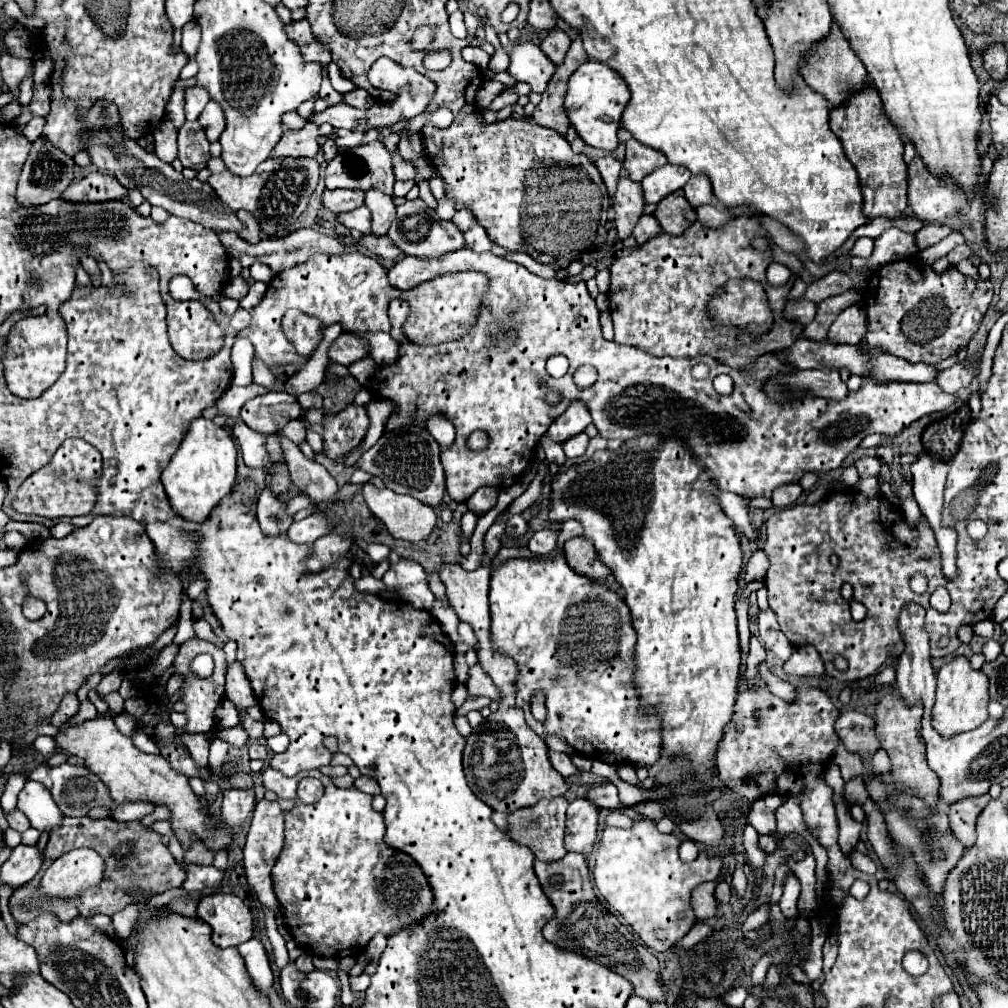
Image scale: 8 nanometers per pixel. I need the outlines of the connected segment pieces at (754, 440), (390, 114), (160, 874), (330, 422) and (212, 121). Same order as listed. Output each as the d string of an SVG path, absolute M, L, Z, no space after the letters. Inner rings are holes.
M468 247L446 253L442 257L432 257L428 259L427 264L426 257L406 255L388 271L388 279L392 287L408 290L438 275L460 271L482 271L490 275L490 295L486 295L486 303L480 311L476 327L472 327L470 333L466 333L466 337L452 343L440 343L440 345L412 343L402 331L410 315L410 307L406 301L394 299L390 303L390 323L392 323L390 335L400 343L400 357L394 365L380 367L372 379L372 389L378 391L378 397L392 399L398 405L398 411L394 415L396 421L388 421L386 431L404 427L410 423L422 427L426 417L434 413L442 413L454 423L456 439L452 447L442 451L442 465L446 471L446 489L454 501L466 501L482 485L504 489L520 481L520 475L524 473L524 469L528 469L534 461L534 449L538 445L538 439L548 431L550 423L566 409L568 399L582 399L584 403L588 403L592 421L598 427L598 433L606 441L610 439L628 441L642 435L662 435L662 437L676 435L676 439L686 445L686 449L694 455L694 459L702 461L704 467L714 475L718 489L732 491L746 499L754 499L754 497L770 499L776 487L786 483L798 483L804 473L826 473L826 471L838 469L842 461L860 445L864 437L872 433L898 435L904 427L908 427L916 419L930 413L944 411L956 401L954 395L944 393L936 383L864 383L860 391L848 395L850 403L848 401L832 403L828 399L804 399L802 403L796 403L796 405L774 403L766 399L766 395L762 395L762 379L766 379L770 371L792 369L788 363L778 363L774 355L762 355L744 369L732 369L716 359L710 359L710 383L708 383L710 391L702 391L700 387L706 381L696 381L690 375L690 369L692 365L703 362L705 357L691 359L655 357L630 345L606 341L602 337L600 323L598 323L600 311L596 309L594 299L588 295L584 281L566 283L558 279L542 279L518 263L506 261L492 253L476 253ZM560 353L568 357L570 369L564 377L554 379L546 371L546 361L552 355L560 355ZM582 365L592 365L598 371L598 381L588 389L580 389L572 381L574 371ZM720 373L726 373L734 379L734 391L730 395L718 395L712 387L712 379ZM540 379L546 381L544 387L540 387L538 383ZM548 391L558 391L562 395L558 405L552 405L546 401ZM476 429L486 431L490 437L488 449L482 453L472 453L466 449L466 439Z
M378 59L368 71L368 79L374 87L389 90L397 95L396 101L392 101L388 105L374 105L370 111L366 111L370 127L374 127L374 129L380 129L384 125L392 125L400 117L406 117L406 119L416 117L418 113L422 113L430 105L432 95L436 91L436 85L428 77L424 77L412 69L404 69L390 59Z
M64 817L62 827L54 831L48 839L48 845L44 849L44 857L48 857L48 863L58 859L58 855L74 849L74 847L92 847L96 849L102 859L106 861L106 881L102 881L94 891L86 891L86 895L80 895L78 899L70 899L66 903L42 903L42 907L36 907L34 911L20 909L18 903L24 899L24 885L14 889L10 897L10 911L12 917L18 923L28 923L36 919L40 913L54 913L60 921L70 923L74 917L94 917L94 915L108 915L122 911L130 903L144 903L148 897L156 893L164 893L172 887L182 887L186 879L186 867L174 859L168 845L164 845L162 835L156 833L150 827L140 825L140 821L132 823L118 823L114 819L90 819L90 817ZM118 845L130 845L128 853L116 855Z
M350 403L344 411L332 415L324 421L324 455L328 459L334 459L356 447L366 431L368 431L370 419L366 405Z
M210 101L210 103L204 107L204 111L200 113L198 123L202 125L208 141L218 141L220 133L224 131L224 125L226 125L222 107L218 107L218 103L212 103L212 101Z

